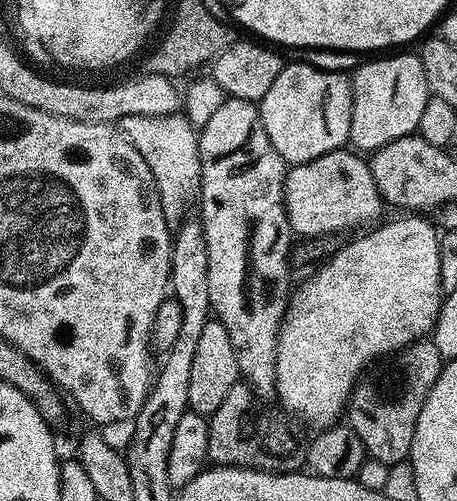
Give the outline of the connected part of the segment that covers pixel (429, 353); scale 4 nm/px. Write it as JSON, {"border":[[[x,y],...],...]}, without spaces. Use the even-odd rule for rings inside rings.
{"border":[[[431,340],[411,342],[405,350],[391,355],[381,365],[384,366],[381,370],[373,369],[372,378],[365,377],[357,382],[346,407],[346,422],[358,432],[358,440],[362,440],[367,457],[382,460],[389,467],[411,455],[418,412],[422,412],[430,388],[434,388],[438,380],[441,365],[440,353]]]}

